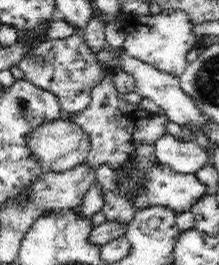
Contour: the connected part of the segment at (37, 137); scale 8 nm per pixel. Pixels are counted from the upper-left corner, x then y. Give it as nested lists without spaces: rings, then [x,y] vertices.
[[[61,118],[37,125],[27,135],[27,146],[30,153],[41,163],[43,173],[68,171],[80,163],[85,163],[91,148],[90,136],[70,119]]]

